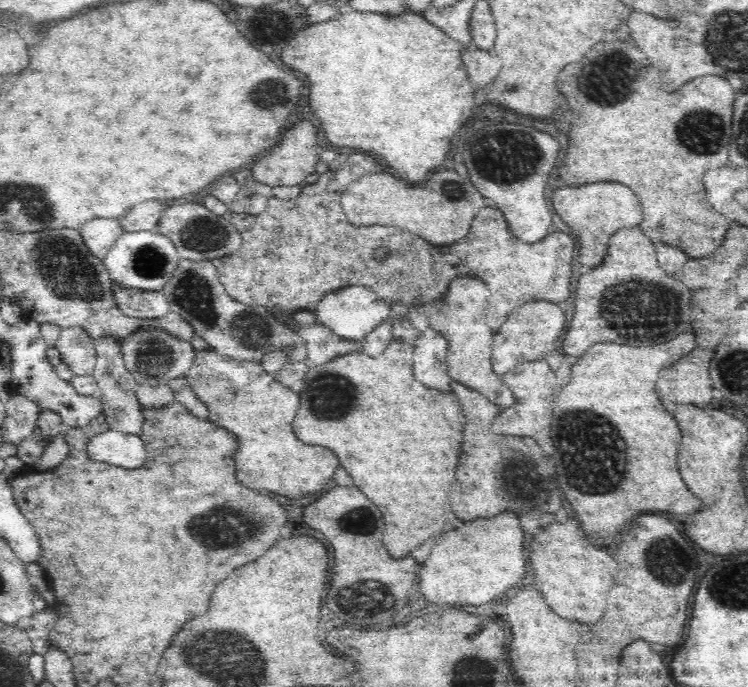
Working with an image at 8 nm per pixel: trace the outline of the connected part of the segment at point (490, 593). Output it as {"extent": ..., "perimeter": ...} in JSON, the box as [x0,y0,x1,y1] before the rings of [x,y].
{"extent":[420,514,526,604],"perimeter":[[[514,514],[466,522],[456,530],[444,532],[420,570],[420,592],[428,604],[486,604],[524,578],[526,556],[522,542],[524,530]]]}

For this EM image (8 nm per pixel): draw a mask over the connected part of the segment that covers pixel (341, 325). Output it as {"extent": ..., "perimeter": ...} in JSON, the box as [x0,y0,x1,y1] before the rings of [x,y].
{"extent":[312,284,394,340],"perimeter":[[[352,284],[352,286],[345,286],[340,290],[330,292],[318,303],[312,315],[314,320],[327,326],[334,331],[334,334],[342,336],[342,338],[363,340],[364,336],[368,336],[374,328],[389,318],[392,306],[394,305],[390,301],[380,299],[369,286]]]}

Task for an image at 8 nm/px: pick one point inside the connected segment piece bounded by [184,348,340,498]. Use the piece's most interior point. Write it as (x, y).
(241, 397)

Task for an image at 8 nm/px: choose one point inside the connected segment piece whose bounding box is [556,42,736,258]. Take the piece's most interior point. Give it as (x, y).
(611, 141)

